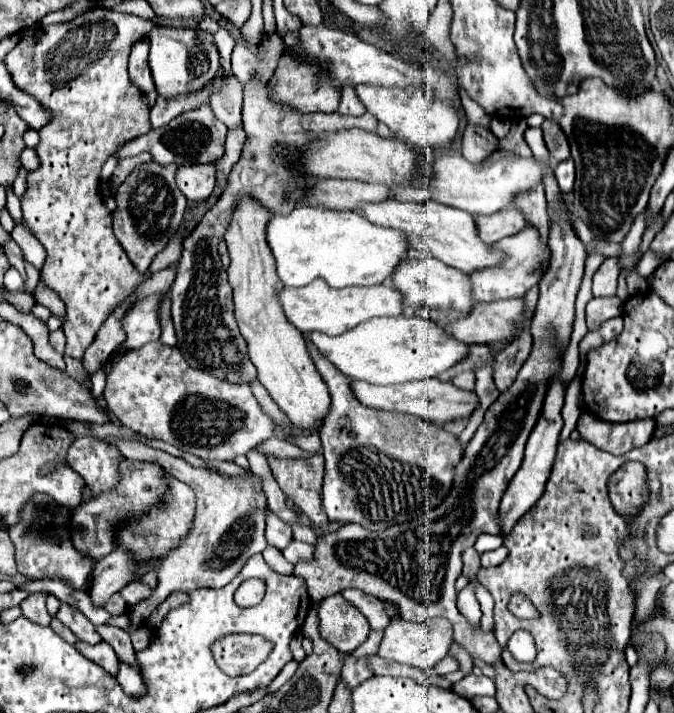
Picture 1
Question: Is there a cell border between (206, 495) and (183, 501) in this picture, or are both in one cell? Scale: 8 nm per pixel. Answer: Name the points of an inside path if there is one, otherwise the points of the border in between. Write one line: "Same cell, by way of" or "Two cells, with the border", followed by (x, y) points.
Two cells, with the border (192, 528), (196, 509), (195, 492), (187, 483), (183, 483), (172, 476)

